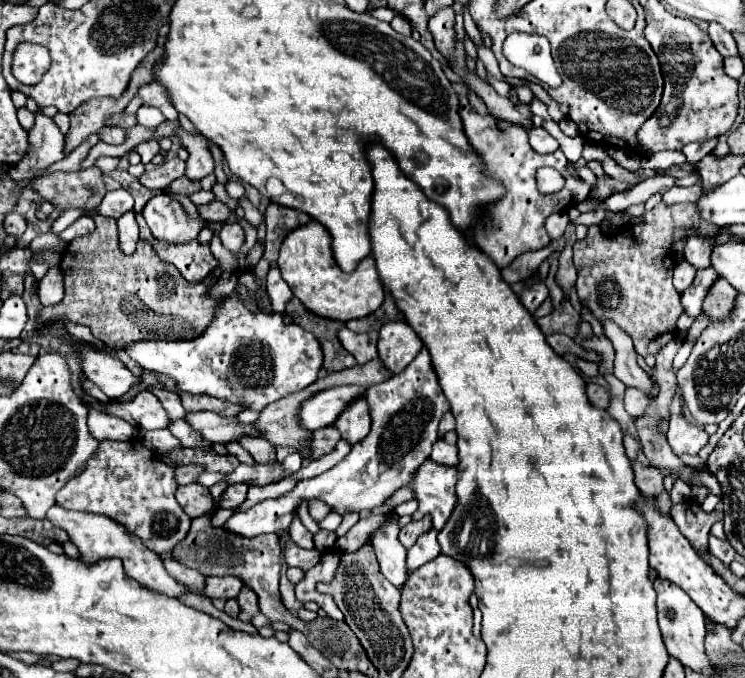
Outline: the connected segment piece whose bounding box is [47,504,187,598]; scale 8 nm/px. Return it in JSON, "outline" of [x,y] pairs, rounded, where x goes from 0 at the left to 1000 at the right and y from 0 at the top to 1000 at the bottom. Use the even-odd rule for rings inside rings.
{"outline":[[[74,743],[63,755],[63,767],[71,776],[85,779],[93,788],[95,799],[106,808],[111,829],[125,832],[125,829],[138,826],[138,823],[162,823],[165,835],[168,835],[168,847],[173,853],[184,855],[187,861],[192,861],[203,870],[219,873],[224,879],[232,879],[232,882],[251,873],[246,867],[246,861],[235,858],[221,844],[221,835],[208,814],[200,814],[200,808],[195,808],[195,802],[189,802],[189,796],[184,796],[184,791],[179,791],[176,785],[168,785],[168,779],[162,779],[162,773],[157,773],[154,767],[146,767],[146,761],[130,761],[130,758],[122,758],[122,755],[98,755],[98,752],[87,752],[79,743]]]}

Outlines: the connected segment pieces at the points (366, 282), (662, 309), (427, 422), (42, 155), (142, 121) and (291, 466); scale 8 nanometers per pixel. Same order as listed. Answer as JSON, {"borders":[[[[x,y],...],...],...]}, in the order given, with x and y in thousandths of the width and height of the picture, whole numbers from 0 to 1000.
{"borders":[[[[423,324],[388,342],[388,348],[377,360],[377,375],[372,389],[393,437],[399,437],[415,460],[434,469],[455,475],[490,469],[493,463],[503,460],[517,440],[501,381],[493,378],[479,389],[474,401],[460,401],[447,381],[444,345]]],[[[882,301],[874,313],[863,316],[863,327],[852,333],[839,333],[834,342],[826,345],[809,345],[801,330],[796,330],[783,354],[774,354],[769,360],[769,386],[774,392],[777,410],[774,410],[774,437],[793,457],[793,463],[809,475],[809,472],[823,472],[831,484],[836,484],[847,499],[852,513],[858,516],[860,525],[868,522],[882,522],[882,516],[895,507],[898,501],[906,499],[906,475],[917,463],[914,445],[911,445],[911,431],[903,425],[901,407],[903,407],[903,375],[901,375],[901,360],[911,351],[919,351],[919,336],[938,336],[944,348],[960,345],[965,336],[957,330],[944,327],[936,319],[933,301],[906,301],[906,304],[893,304]]],[[[568,513],[541,549],[530,552],[514,566],[495,572],[493,593],[501,619],[498,637],[490,643],[490,649],[474,655],[471,667],[455,684],[423,705],[401,708],[393,723],[374,735],[353,737],[332,755],[315,755],[302,770],[302,779],[326,791],[385,785],[404,740],[431,737],[444,749],[444,755],[460,761],[463,755],[482,755],[490,749],[498,752],[511,746],[514,737],[519,737],[533,720],[544,717],[552,708],[552,699],[576,676],[579,658],[589,646],[587,625],[603,605],[603,593],[587,563],[573,513]]],[[[55,162],[47,165],[47,186],[39,192],[39,230],[12,248],[12,263],[17,263],[28,277],[39,271],[55,251],[66,242],[85,236],[87,224],[87,201],[71,180],[71,174],[60,171]]],[[[189,156],[189,159],[184,162],[184,183],[187,183],[187,186],[208,189],[208,186],[213,186],[219,177],[221,177],[221,171],[219,171],[211,159]]],[[[396,665],[392,670],[387,671],[381,678],[380,678],[380,689],[383,690],[383,696],[369,708],[369,711],[373,711],[383,705],[383,699],[395,699],[399,696],[404,689],[405,689],[405,680],[407,680],[407,673],[404,671],[403,667]]]]}

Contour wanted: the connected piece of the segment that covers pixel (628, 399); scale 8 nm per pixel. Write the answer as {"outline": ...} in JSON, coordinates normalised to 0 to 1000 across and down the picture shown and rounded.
{"outline":[[[842,572],[842,578],[839,578],[839,605],[842,605],[850,617],[866,611],[868,593],[871,593],[871,587],[868,587],[863,578],[858,578],[855,572]]]}

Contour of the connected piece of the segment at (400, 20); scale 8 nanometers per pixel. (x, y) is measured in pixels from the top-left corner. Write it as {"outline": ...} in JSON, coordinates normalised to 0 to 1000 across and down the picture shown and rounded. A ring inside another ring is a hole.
{"outline":[[[530,22],[526,31],[523,32],[526,41],[536,47],[537,50],[548,55],[553,50],[553,43],[549,31],[538,22]]]}

